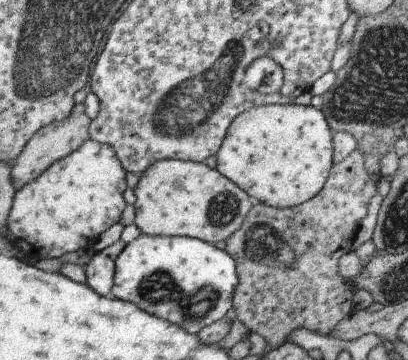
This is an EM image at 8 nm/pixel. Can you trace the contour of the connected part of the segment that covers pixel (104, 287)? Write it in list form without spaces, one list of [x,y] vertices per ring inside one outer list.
[[[118,240],[103,251],[95,254],[88,265],[85,266],[87,285],[95,287],[95,291],[99,291],[101,295],[111,295],[114,290],[116,263],[125,247],[125,243]]]

